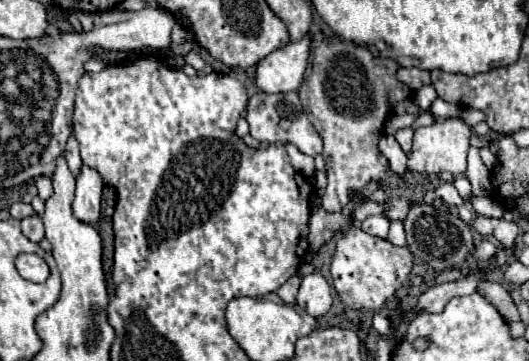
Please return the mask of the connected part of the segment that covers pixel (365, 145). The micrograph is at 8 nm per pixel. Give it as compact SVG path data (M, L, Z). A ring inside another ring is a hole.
M322 31L312 33L310 63L298 95L310 123L324 141L322 157L326 161L328 187L322 195L322 209L326 213L340 213L368 181L380 181L386 175L388 159L378 155L378 139L382 137L382 123L390 111L388 99L396 103L410 97L410 89L394 79L396 69L396 61L374 57L360 45L344 43Z

